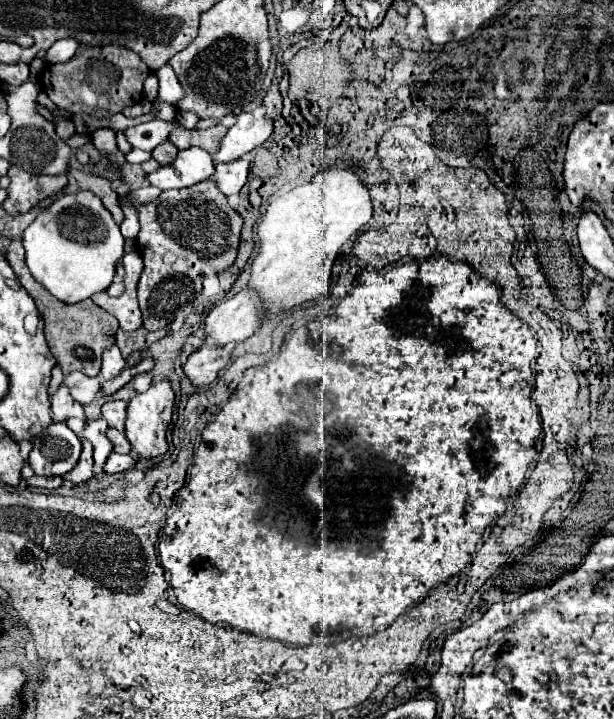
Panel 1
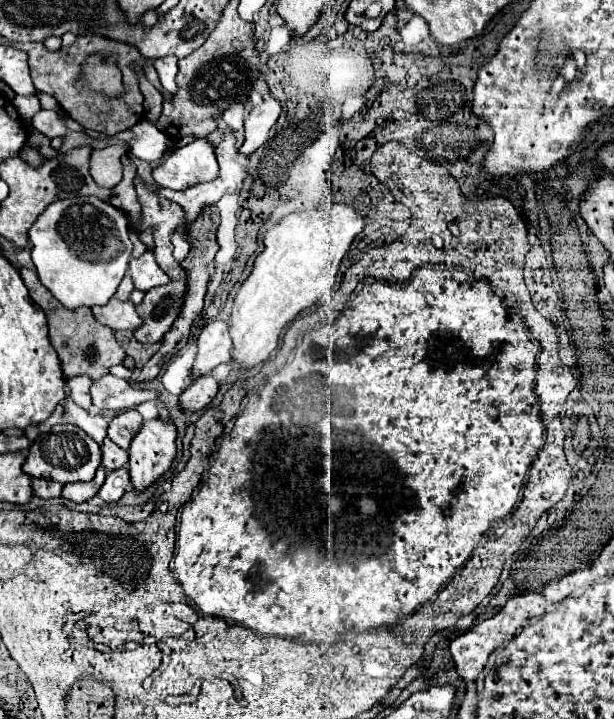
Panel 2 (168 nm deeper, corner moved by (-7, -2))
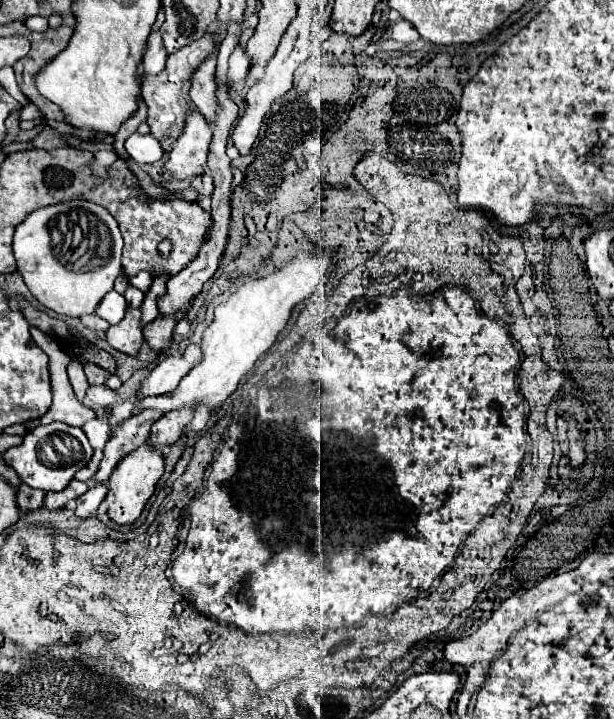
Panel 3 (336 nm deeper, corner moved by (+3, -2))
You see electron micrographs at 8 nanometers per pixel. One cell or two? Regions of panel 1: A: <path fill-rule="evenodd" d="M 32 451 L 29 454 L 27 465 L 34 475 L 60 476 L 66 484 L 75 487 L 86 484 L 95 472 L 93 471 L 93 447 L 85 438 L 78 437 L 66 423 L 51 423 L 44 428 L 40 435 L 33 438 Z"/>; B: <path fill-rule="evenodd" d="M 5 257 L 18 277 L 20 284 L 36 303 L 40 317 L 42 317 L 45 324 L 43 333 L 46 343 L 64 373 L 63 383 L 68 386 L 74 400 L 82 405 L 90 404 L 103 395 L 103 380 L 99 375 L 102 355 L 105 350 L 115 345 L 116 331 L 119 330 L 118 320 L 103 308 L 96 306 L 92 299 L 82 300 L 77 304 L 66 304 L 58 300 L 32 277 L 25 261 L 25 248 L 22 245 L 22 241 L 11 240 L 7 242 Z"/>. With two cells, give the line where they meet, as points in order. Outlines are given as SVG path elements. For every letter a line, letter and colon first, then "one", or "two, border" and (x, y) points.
A: two, border (81, 438), (82, 447), (78, 461), (63, 477)
B: two, border (64, 376), (75, 370), (91, 376), (99, 376)

